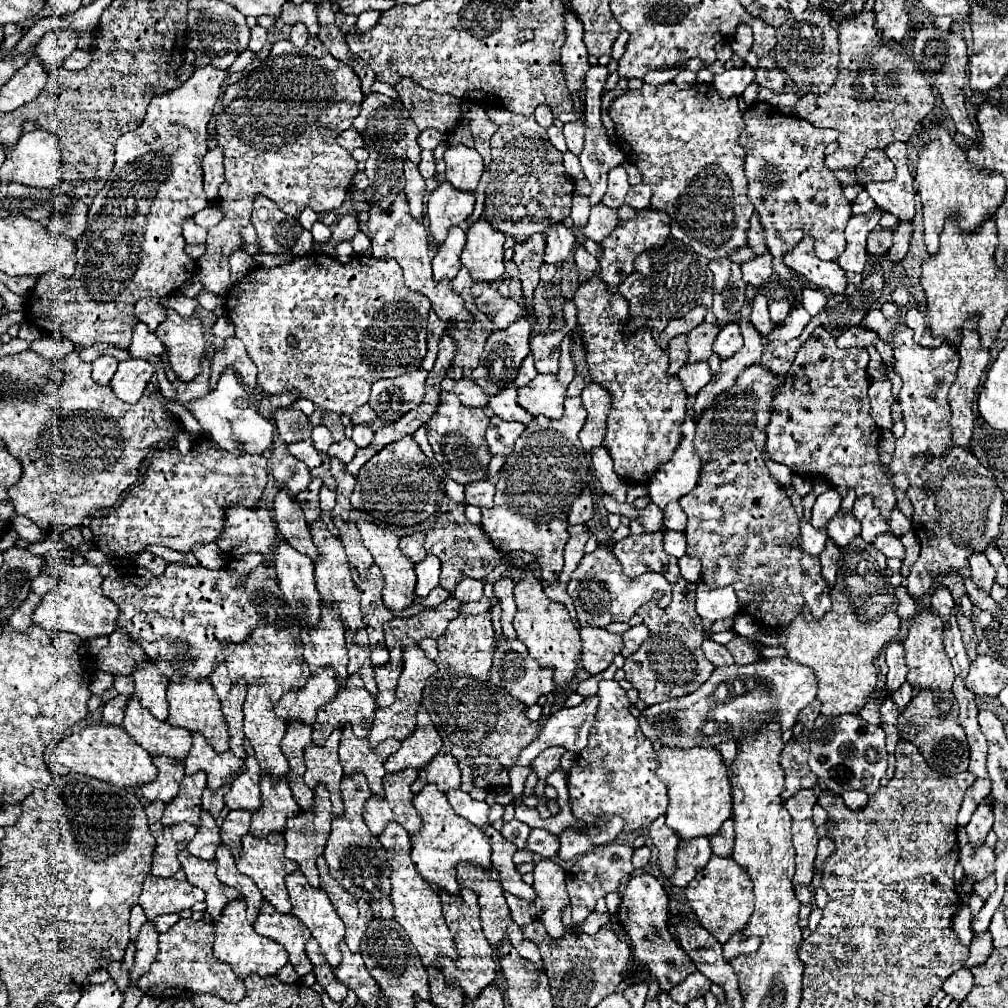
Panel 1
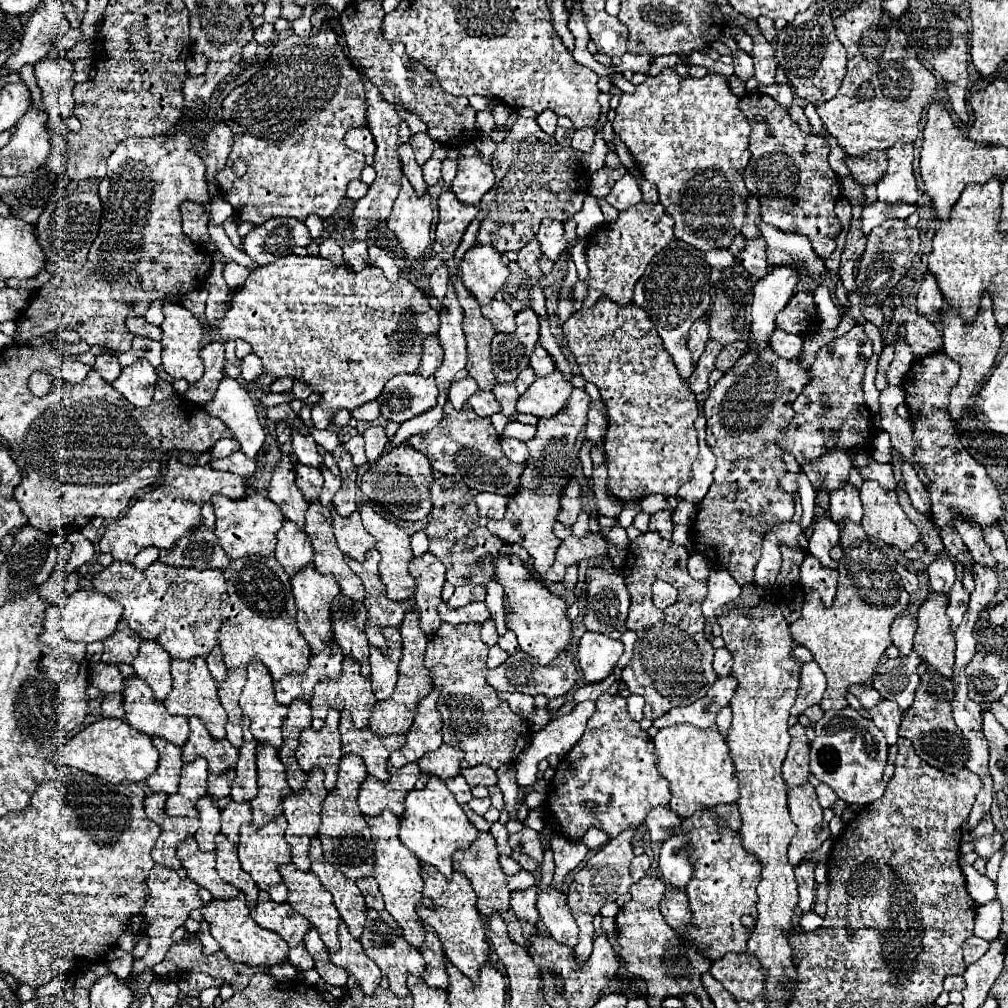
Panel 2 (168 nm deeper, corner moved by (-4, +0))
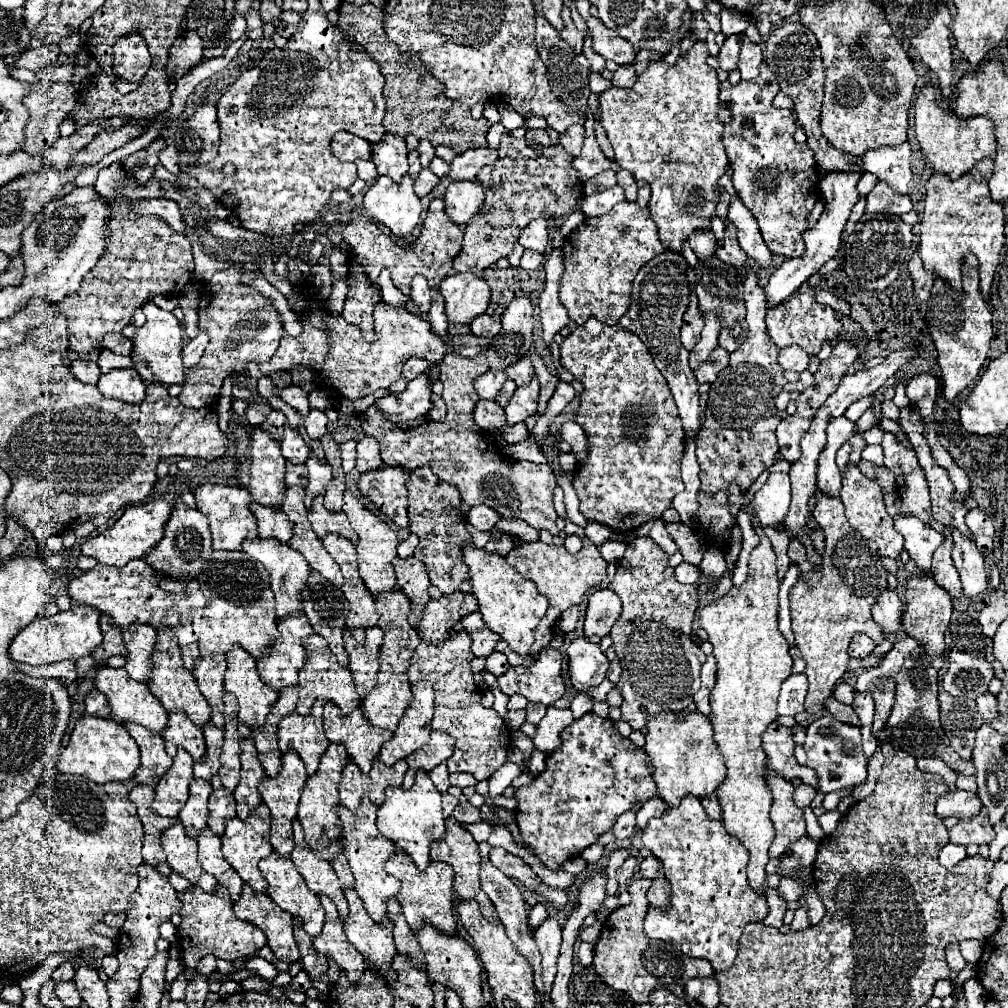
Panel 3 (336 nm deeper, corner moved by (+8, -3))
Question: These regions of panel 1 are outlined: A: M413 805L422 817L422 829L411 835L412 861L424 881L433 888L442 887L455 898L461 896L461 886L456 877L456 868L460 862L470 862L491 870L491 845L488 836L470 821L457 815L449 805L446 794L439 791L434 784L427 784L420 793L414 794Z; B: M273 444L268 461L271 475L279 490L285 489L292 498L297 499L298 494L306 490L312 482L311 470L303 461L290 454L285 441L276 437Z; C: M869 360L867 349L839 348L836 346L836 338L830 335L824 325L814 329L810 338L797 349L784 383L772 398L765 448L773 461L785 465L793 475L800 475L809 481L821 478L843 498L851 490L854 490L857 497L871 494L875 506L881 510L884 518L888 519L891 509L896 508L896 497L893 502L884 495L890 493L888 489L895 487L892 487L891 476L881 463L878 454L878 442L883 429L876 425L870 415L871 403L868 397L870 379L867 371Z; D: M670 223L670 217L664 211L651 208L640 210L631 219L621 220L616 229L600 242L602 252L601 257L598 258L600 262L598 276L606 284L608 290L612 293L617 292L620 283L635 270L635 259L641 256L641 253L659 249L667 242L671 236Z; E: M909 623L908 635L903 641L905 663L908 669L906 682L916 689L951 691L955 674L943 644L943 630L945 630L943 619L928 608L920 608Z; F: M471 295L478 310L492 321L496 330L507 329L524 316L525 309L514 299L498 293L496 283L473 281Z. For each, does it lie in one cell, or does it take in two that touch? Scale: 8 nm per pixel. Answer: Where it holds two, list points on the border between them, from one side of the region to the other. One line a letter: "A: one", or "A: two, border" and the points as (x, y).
A: one
B: one
C: one
D: one
E: one
F: one

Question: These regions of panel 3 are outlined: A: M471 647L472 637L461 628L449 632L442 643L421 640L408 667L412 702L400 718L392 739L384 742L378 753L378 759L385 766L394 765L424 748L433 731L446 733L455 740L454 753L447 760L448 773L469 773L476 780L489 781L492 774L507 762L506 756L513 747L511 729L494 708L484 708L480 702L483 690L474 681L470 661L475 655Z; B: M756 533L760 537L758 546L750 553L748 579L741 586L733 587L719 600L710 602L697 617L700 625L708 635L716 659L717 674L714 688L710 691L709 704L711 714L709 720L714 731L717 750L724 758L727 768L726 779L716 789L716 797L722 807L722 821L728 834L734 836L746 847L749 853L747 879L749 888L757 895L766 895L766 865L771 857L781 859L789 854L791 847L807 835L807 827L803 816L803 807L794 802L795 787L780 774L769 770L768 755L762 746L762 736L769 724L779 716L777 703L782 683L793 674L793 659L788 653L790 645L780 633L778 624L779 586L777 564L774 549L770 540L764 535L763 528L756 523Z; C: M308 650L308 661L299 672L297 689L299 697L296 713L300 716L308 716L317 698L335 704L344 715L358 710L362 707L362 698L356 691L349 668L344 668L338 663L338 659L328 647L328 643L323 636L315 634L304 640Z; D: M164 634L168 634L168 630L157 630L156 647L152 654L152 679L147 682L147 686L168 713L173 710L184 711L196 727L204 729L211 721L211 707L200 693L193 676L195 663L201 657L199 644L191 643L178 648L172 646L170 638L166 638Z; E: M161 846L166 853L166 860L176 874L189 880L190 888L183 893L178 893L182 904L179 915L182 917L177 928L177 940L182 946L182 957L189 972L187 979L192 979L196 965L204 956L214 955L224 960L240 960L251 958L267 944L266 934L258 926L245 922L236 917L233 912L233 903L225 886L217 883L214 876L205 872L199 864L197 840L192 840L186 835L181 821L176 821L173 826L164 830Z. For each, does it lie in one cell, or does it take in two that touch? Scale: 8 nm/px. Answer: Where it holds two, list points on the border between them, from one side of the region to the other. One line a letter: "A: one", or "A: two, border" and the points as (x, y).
A: two, border (412, 685), (425, 680), (432, 686), (432, 731)
B: two, border (768, 769), (764, 778), (772, 796), (768, 815), (774, 829), (768, 848), (770, 857)
C: one
D: two, border (181, 647), (181, 662), (192, 673)
E: two, border (217, 883), (215, 890), (211, 893), (201, 888), (196, 888), (193, 885), (191, 886)

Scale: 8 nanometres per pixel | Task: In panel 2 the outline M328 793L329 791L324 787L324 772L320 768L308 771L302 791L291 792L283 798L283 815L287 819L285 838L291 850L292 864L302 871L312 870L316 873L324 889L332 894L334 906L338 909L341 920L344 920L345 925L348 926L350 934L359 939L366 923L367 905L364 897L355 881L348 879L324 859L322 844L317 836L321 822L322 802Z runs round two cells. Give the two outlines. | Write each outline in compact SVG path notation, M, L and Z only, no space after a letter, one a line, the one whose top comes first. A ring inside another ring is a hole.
M313 768L307 772L307 779L302 791L287 794L282 801L283 815L287 819L285 838L291 850L291 862L302 871L311 870L309 847L312 837L317 837L320 822L322 802L329 791L324 787L324 772L320 768Z
M318 836L312 837L309 858L312 872L316 873L324 889L332 894L334 906L338 909L341 920L348 926L350 934L359 939L366 923L367 912L367 905L359 887L355 881L348 879L324 859Z

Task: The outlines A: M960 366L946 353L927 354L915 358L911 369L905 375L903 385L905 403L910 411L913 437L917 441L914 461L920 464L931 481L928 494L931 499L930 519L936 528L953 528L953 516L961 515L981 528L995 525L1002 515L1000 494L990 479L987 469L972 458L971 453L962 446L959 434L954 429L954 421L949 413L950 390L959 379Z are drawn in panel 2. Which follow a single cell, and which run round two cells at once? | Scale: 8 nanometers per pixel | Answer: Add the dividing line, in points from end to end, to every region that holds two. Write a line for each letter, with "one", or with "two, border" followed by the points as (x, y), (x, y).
A: one

